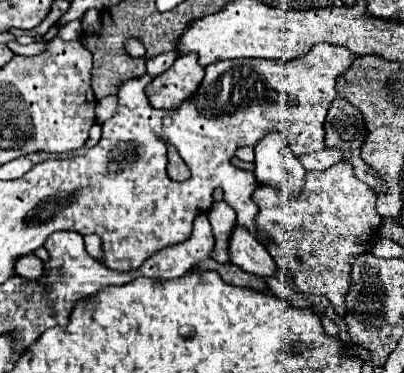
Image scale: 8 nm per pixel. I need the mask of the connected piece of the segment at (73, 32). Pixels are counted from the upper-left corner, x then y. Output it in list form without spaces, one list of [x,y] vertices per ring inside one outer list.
[[[81,18],[65,24],[65,26],[59,30],[59,36],[61,36],[63,40],[77,40],[77,28],[81,28]]]

